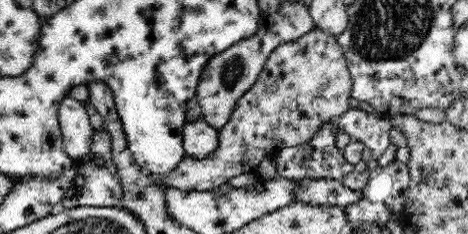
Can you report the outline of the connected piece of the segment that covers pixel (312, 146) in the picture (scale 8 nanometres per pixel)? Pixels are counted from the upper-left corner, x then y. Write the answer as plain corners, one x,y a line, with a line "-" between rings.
329,122
307,144
295,148
283,148
281,154
275,156
277,174
287,180
341,180
343,182
345,176
355,172
355,166
345,158
343,150
337,148
335,138
337,138
337,124

